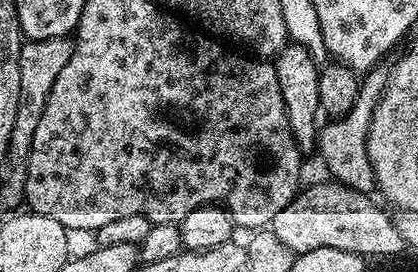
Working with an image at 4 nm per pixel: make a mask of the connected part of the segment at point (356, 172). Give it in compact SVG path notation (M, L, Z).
M375 67L361 78L359 94L356 95L355 105L351 110L341 117L327 120L319 128L316 153L322 156L326 169L331 178L346 185L349 189L355 189L361 193L369 194L370 188L375 188L374 172L372 163L368 157L368 139L370 138L370 120L380 103L383 91L386 90L387 70L382 67Z

